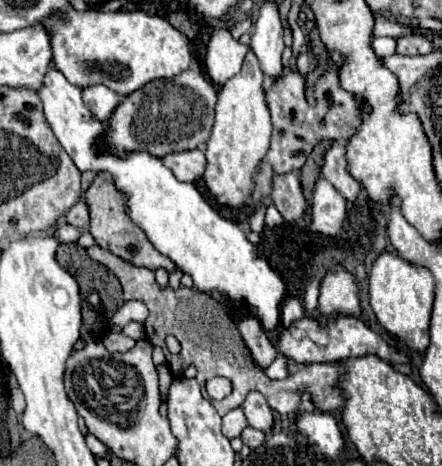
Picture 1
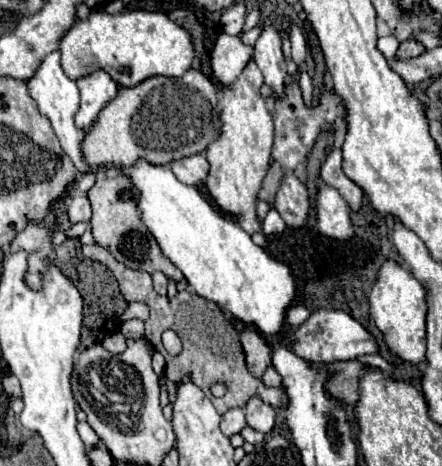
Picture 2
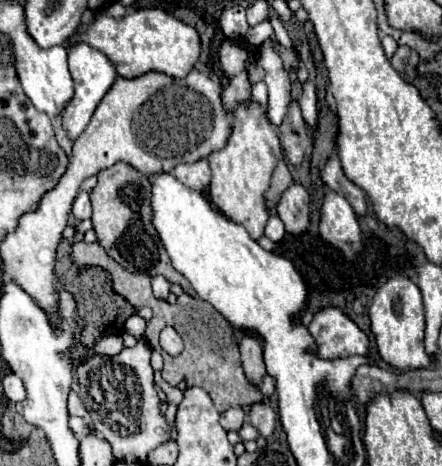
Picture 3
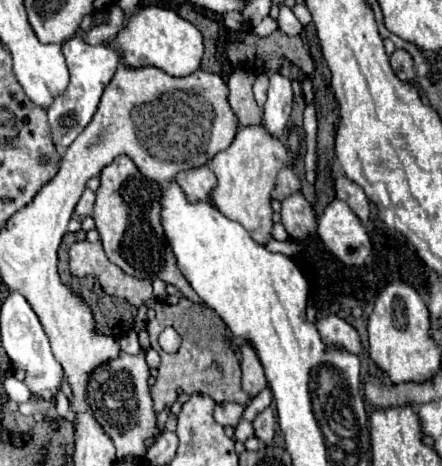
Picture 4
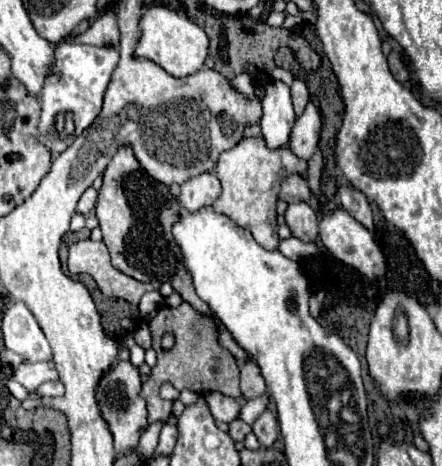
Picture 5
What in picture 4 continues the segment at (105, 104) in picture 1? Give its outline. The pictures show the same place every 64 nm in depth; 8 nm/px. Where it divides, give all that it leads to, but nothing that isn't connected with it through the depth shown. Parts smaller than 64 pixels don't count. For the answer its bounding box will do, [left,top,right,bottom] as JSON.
[48,36,118,148]

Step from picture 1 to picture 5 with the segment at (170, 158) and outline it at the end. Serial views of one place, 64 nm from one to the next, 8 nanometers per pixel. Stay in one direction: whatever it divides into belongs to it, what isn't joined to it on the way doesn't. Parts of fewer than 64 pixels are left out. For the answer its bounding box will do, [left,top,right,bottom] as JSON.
[180,172,220,212]

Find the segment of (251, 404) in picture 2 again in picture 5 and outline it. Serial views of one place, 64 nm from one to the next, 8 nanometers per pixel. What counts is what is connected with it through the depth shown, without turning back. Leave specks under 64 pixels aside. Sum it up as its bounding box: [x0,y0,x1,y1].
[252,410,280,446]

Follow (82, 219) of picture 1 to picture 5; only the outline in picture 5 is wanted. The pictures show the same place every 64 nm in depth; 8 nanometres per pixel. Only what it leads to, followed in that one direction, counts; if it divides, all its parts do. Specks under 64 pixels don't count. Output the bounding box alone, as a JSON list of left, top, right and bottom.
[78,186,98,214]

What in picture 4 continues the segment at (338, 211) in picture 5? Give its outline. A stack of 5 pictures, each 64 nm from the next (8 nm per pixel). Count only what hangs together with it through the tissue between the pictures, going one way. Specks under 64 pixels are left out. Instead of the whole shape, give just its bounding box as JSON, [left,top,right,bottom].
[318,198,372,266]

